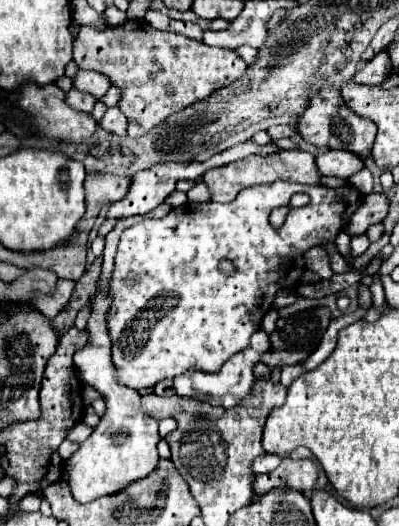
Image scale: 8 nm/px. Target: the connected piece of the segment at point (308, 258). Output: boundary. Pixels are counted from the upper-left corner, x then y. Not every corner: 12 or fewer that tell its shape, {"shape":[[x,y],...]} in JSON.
{"shape":[[323,247],[305,253],[309,271],[321,279],[331,279],[329,255]]}

